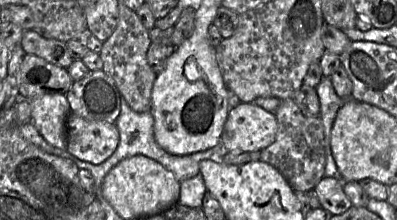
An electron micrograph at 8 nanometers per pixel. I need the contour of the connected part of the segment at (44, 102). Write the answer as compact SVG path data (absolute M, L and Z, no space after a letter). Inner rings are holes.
M44 94L29 102L32 123L41 136L52 146L66 149L66 118L71 113L66 94Z

